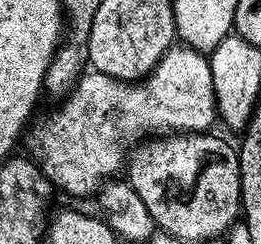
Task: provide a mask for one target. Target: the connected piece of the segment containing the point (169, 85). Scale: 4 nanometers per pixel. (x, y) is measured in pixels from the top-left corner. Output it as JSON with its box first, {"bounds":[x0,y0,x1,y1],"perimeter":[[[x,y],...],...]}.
{"bounds":[33,45,218,196],"perimeter":[[[174,45],[169,48],[169,51],[161,58],[157,68],[149,74],[145,79],[136,83],[125,83],[121,79],[112,79],[100,73],[85,73],[75,84],[73,91],[68,99],[64,99],[57,107],[58,111],[53,111],[37,128],[34,126],[33,131],[33,147],[37,150],[35,154],[36,162],[41,168],[41,172],[47,176],[49,182],[53,184],[58,192],[66,191],[69,195],[93,195],[96,196],[100,192],[103,184],[106,181],[112,180],[113,175],[117,170],[124,168],[127,163],[127,156],[130,154],[131,148],[150,138],[161,137],[166,133],[205,133],[210,130],[209,127],[218,118],[217,102],[215,101],[215,93],[213,92],[213,82],[211,81],[211,69],[209,68],[209,60],[200,51],[196,51],[194,47],[184,45]]]}

